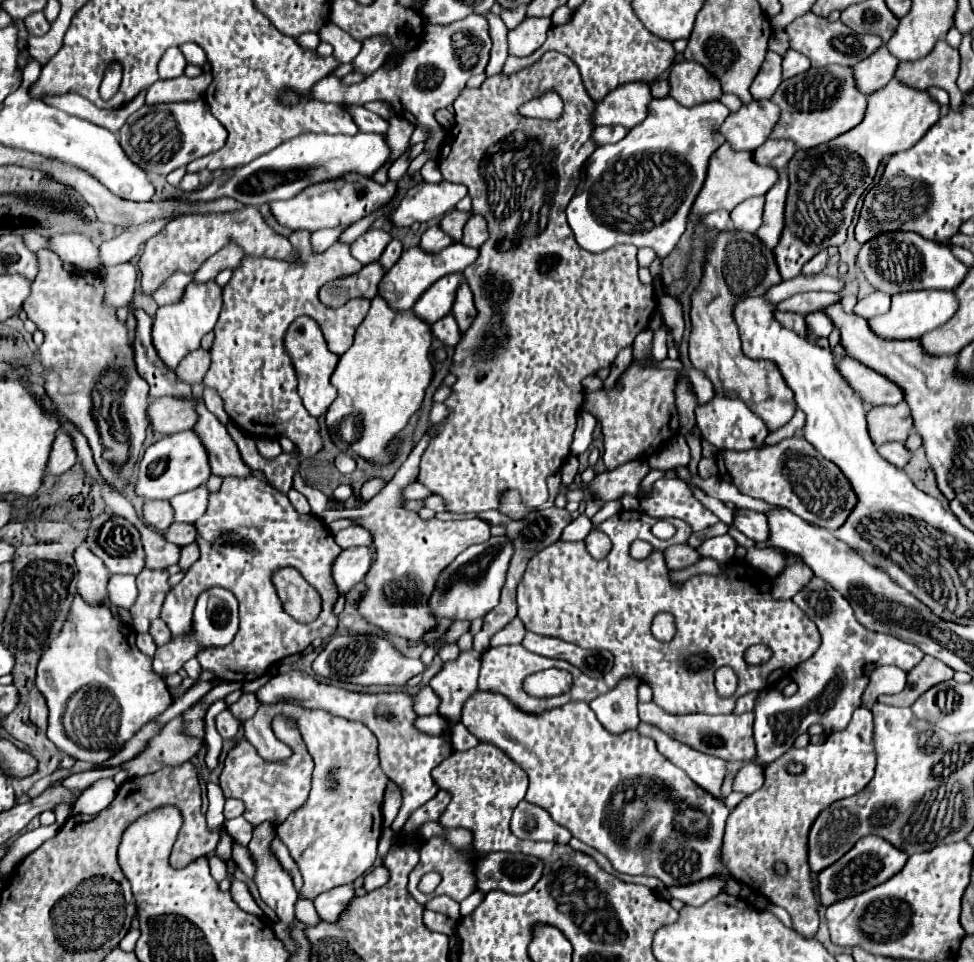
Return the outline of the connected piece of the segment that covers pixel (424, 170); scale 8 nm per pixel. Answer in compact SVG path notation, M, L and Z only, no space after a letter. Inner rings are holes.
M434 160L427 161L421 168L420 174L425 182L439 183L443 180L437 162Z

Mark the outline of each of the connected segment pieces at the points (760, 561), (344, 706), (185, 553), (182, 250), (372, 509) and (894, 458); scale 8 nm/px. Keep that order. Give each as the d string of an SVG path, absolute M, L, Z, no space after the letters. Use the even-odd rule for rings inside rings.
M731 526L728 532L737 542L738 545L746 546L748 554L744 558L744 562L752 568L756 568L758 572L762 572L764 576L776 578L784 566L786 566L786 558L778 549L772 548L757 548L756 542L750 540L739 530Z
M288 672L288 674L278 674L272 678L268 684L264 684L256 692L258 700L262 704L276 704L276 702L292 702L308 710L328 710L336 716L348 718L348 720L358 720L366 724L374 736L380 742L380 766L384 774L394 780L402 788L402 808L392 822L392 830L398 832L402 824L406 822L408 814L416 808L420 808L424 802L434 798L438 792L436 782L432 780L430 772L434 766L438 766L444 758L452 754L452 748L446 744L442 736L430 736L420 730L416 730L412 724L416 720L416 714L412 710L412 696L404 692L392 692L392 694L356 694L356 692L346 692L342 688L336 688L332 684L318 682L316 678L304 674L304 672Z
M192 542L188 546L182 546L180 550L180 560L178 560L178 566L180 566L180 572L188 572L188 568L198 560L200 552L198 552L198 546Z
M244 208L238 212L224 214L194 214L170 220L156 236L144 244L140 256L140 284L144 294L154 294L162 282L166 282L174 272L194 274L212 254L222 250L226 244L236 242L246 256L266 256L266 258L292 258L292 244L286 236L276 234L262 218L258 208Z
M424 436L414 450L408 454L406 462L400 466L396 476L376 494L368 506L348 508L348 510L326 510L324 522L332 522L338 518L352 518L356 524L368 528L372 532L373 545L376 548L376 560L368 570L364 584L366 590L358 602L358 612L370 624L382 628L388 634L396 634L408 640L418 640L424 632L432 630L432 614L428 614L428 594L436 582L436 574L448 566L462 550L472 544L486 542L490 538L490 524L480 518L472 520L420 520L416 512L402 508L402 488L416 480L416 470L420 462L420 454L428 446L428 436Z
M886 442L886 444L878 446L878 454L884 460L888 460L890 464L894 464L896 468L902 468L910 460L910 452L900 442Z

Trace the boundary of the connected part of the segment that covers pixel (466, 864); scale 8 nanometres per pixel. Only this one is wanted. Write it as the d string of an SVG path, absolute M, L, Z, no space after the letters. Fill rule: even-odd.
M430 838L430 840L426 840L426 844L424 844L422 850L420 850L420 862L418 862L416 868L410 872L408 892L412 894L412 898L414 898L418 904L422 904L422 906L435 895L450 896L450 898L456 900L456 902L462 902L462 900L464 900L470 892L474 892L474 890L476 890L476 878L474 878L474 870L472 870L472 864L470 864L468 856L466 856L466 854L458 854L458 852L454 852L444 840L442 840L442 844L440 844L440 838ZM432 870L438 872L438 874L442 876L442 882L438 884L438 888L434 890L434 893L422 893L418 890L418 880L420 880L426 872L432 872Z

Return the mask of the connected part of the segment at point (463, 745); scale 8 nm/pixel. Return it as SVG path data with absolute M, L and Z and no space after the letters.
M458 722L458 724L452 728L452 748L454 748L454 750L470 750L470 748L474 748L476 744L478 744L476 736L470 734L468 728L466 728L462 722Z

